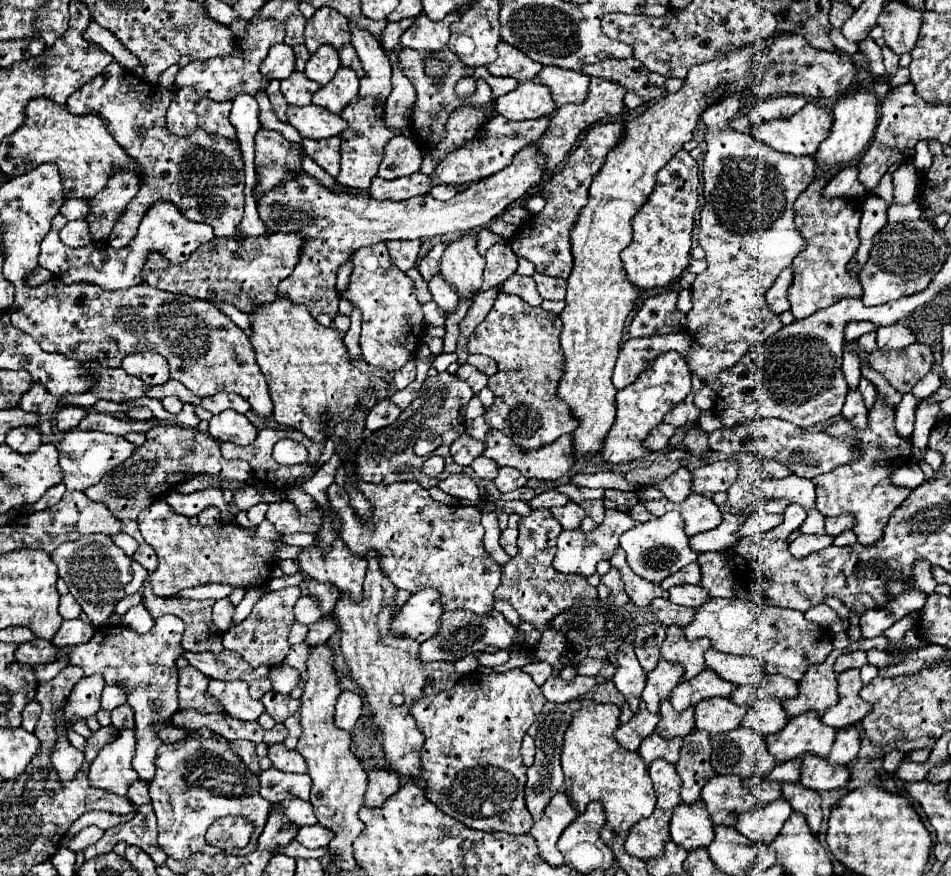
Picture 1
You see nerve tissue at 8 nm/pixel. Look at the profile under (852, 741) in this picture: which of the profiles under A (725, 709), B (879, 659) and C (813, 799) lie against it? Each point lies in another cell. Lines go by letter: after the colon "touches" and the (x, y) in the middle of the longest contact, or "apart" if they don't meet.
A: apart
B: apart
C: apart

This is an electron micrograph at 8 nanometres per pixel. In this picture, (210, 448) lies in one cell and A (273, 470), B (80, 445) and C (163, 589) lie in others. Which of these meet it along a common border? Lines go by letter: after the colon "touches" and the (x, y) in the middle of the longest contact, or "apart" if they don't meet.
A: touches (235, 458)
B: touches (111, 470)
C: touches (139, 514)

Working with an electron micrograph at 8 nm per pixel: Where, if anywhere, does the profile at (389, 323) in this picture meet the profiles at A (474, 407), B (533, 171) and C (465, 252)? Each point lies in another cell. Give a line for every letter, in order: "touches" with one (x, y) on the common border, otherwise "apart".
A: apart
B: touches (369, 245)
C: apart

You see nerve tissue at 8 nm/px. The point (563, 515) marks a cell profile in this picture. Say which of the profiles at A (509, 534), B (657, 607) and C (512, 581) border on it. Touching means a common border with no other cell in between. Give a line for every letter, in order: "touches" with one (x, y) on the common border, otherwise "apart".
A: apart
B: apart
C: touches (555, 519)

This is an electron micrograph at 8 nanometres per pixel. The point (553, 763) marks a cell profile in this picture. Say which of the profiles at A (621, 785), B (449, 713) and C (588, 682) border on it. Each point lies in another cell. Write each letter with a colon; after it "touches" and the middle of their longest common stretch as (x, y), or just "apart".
A: touches (562, 744)
B: touches (524, 796)
C: touches (563, 702)

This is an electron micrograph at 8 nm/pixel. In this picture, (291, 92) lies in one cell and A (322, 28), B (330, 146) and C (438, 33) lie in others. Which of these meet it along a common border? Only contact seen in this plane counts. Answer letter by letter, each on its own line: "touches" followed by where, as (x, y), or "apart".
A: apart
B: apart
C: apart

